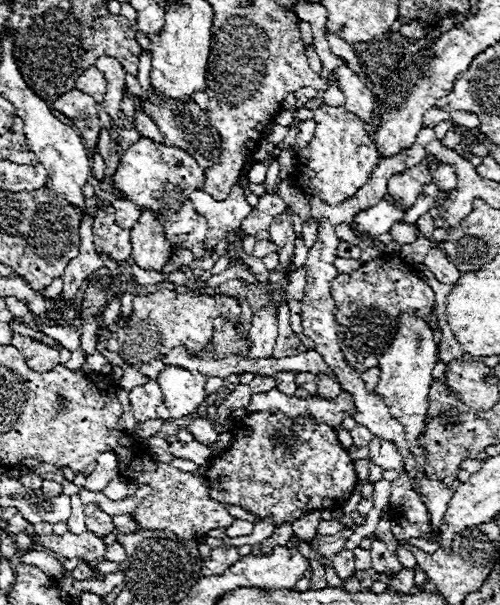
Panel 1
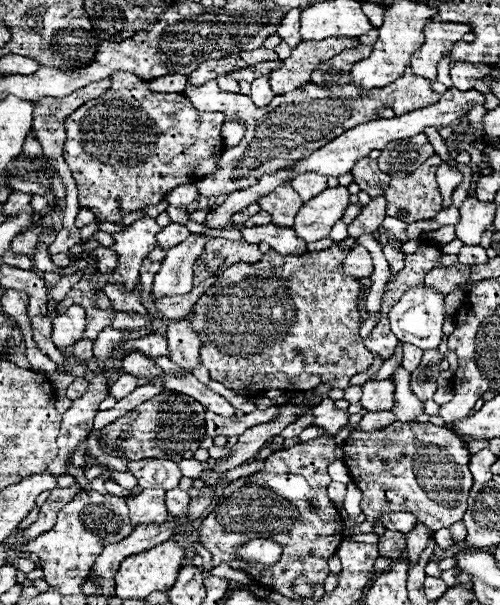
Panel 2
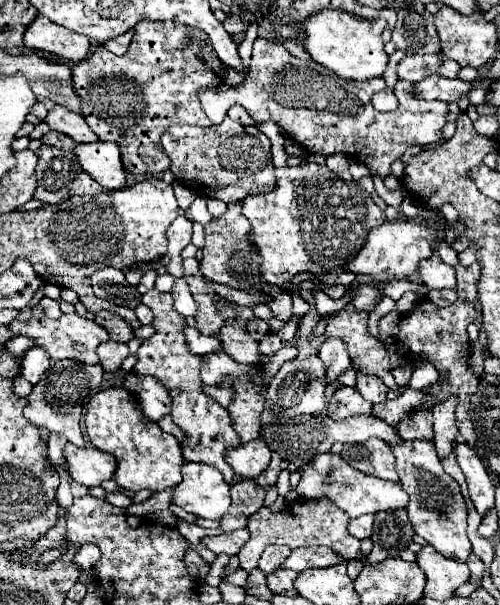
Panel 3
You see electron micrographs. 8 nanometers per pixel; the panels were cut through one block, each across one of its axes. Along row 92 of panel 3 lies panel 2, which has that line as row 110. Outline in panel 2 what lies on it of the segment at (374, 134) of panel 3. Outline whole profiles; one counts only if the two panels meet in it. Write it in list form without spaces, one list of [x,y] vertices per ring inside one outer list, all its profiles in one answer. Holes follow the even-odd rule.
[[[410,66],[404,70],[404,76],[400,76],[396,82],[384,88],[370,88],[366,90],[366,94],[362,94],[360,88],[354,86],[352,82],[342,86],[306,84],[298,88],[296,92],[276,96],[272,104],[264,108],[254,106],[250,96],[220,90],[216,80],[210,80],[200,88],[186,86],[184,94],[200,112],[222,112],[226,120],[236,118],[236,120],[242,120],[246,126],[246,134],[240,140],[240,144],[224,150],[224,162],[220,164],[216,174],[210,174],[196,184],[200,196],[206,196],[206,198],[252,188],[260,180],[260,176],[288,168],[294,162],[308,158],[312,152],[320,150],[324,144],[338,138],[346,130],[370,122],[378,106],[388,104],[400,116],[404,112],[412,112],[416,108],[436,104],[440,100],[440,94],[432,90],[432,84],[416,76]]]

